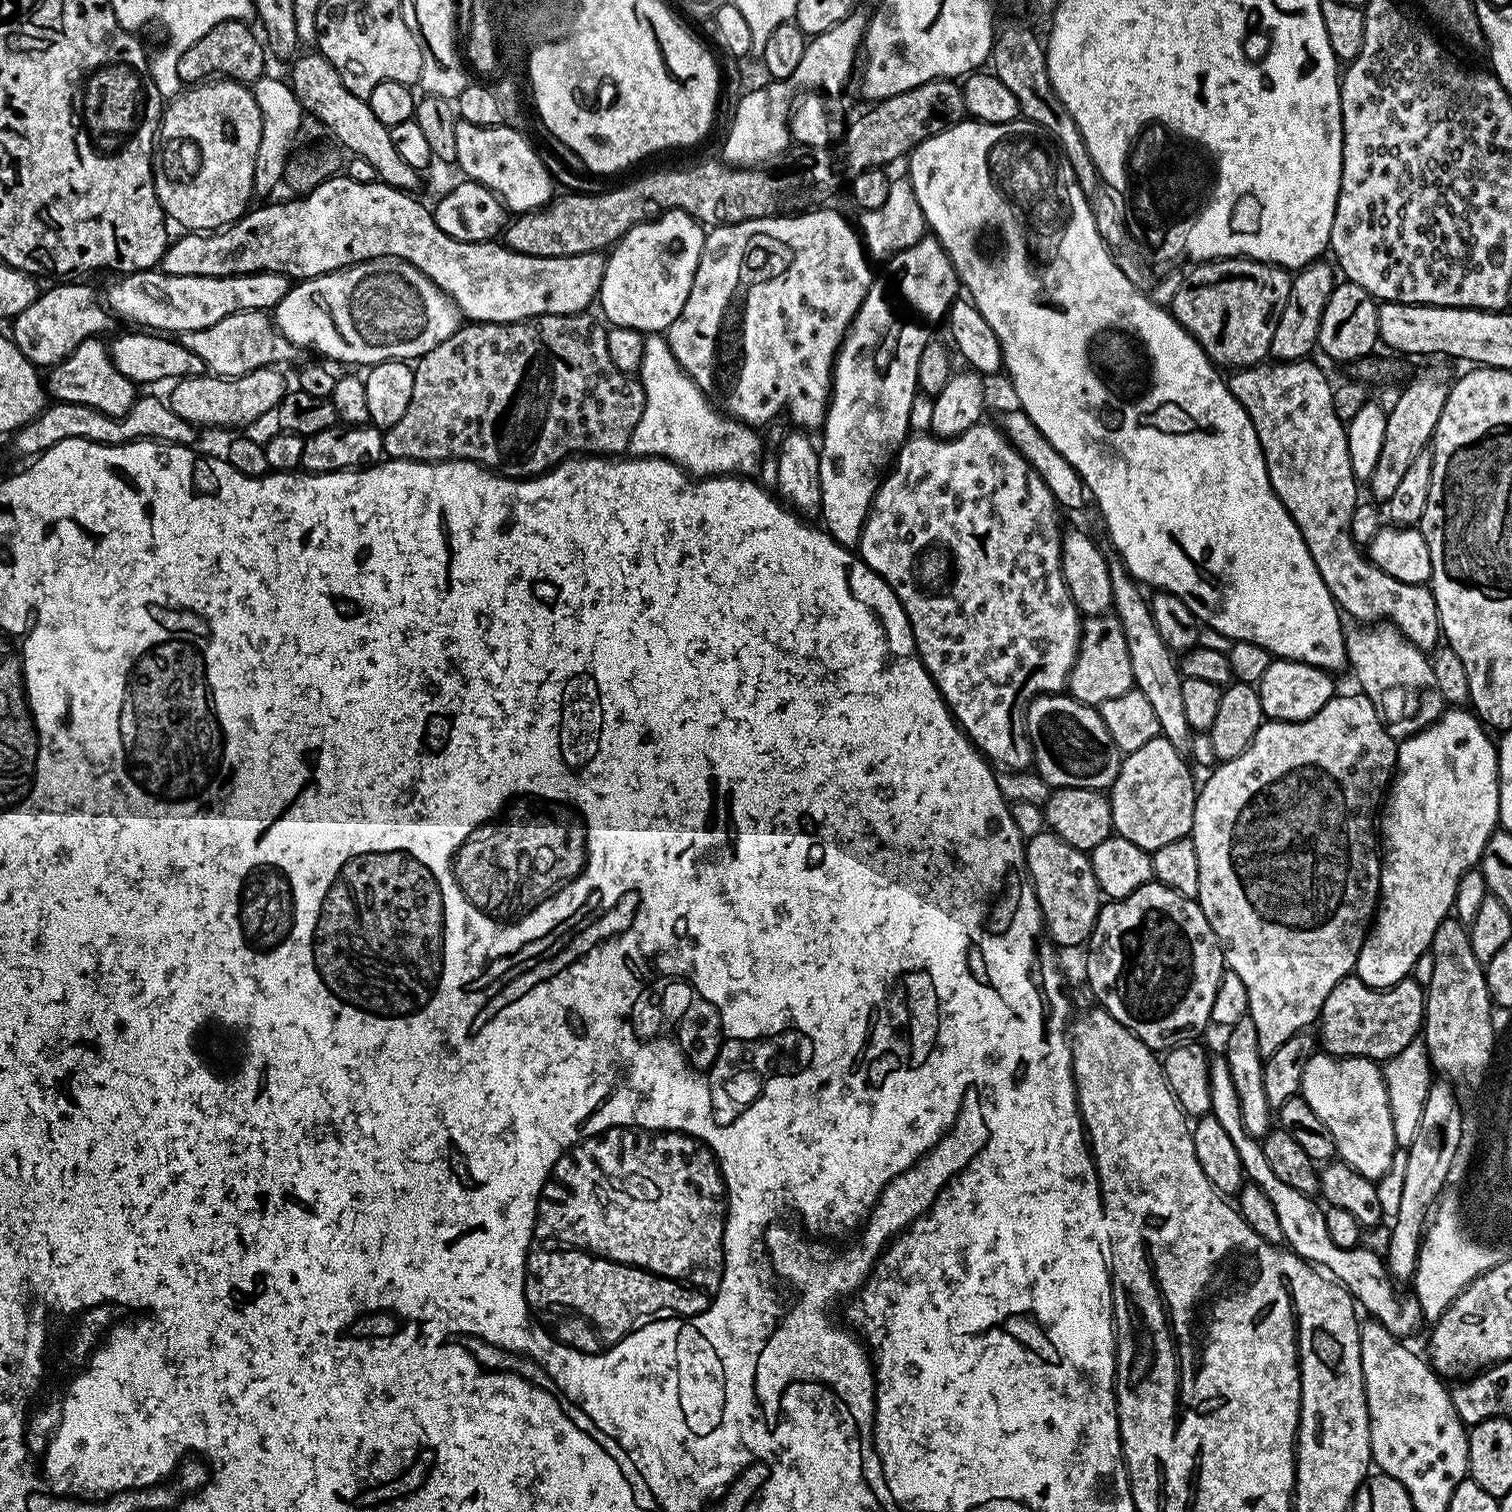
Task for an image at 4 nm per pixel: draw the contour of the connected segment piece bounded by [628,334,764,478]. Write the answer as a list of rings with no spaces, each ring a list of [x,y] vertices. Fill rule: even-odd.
[[[649,335],[644,341],[644,358],[638,379],[644,386],[646,406],[634,434],[630,434],[628,452],[633,457],[661,456],[674,462],[693,478],[709,476],[751,477],[760,468],[764,444],[755,427],[734,420],[719,411],[704,391],[684,373],[668,349],[663,335]]]

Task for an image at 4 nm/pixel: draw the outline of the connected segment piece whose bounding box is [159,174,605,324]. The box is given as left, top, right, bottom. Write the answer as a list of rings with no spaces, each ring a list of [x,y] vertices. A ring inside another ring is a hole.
[[[347,174],[331,175],[323,179],[310,192],[301,195],[298,198],[301,200],[288,200],[285,204],[268,204],[272,202],[264,202],[261,203],[264,204],[261,208],[253,207],[251,210],[245,212],[239,220],[235,220],[232,224],[229,224],[227,228],[221,228],[207,234],[184,234],[181,240],[173,239],[164,252],[164,257],[161,258],[159,267],[163,272],[171,276],[241,276],[242,274],[254,274],[255,272],[280,272],[293,281],[299,282],[309,280],[315,276],[321,276],[322,274],[337,272],[339,268],[349,268],[351,264],[361,264],[363,260],[373,260],[379,256],[393,256],[394,258],[402,258],[406,262],[418,266],[418,270],[422,270],[422,274],[426,274],[426,278],[430,278],[430,282],[434,282],[434,286],[438,286],[455,302],[457,308],[460,309],[461,317],[478,324],[509,324],[510,322],[529,320],[535,316],[545,316],[546,314],[587,313],[589,311],[588,307],[591,304],[593,306],[602,286],[605,257],[601,253],[587,252],[586,254],[574,254],[566,258],[534,258],[530,254],[512,252],[500,242],[475,244],[469,240],[459,240],[440,229],[433,209],[429,205],[427,208],[422,201],[415,200],[410,195],[412,194],[409,194],[403,188],[392,188],[383,182],[367,184],[366,182],[352,181]]]

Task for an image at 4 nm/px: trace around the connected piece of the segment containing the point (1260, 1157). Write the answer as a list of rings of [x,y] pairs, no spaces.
[[[1216,1054],[1209,1059],[1210,1066],[1210,1102],[1211,1115],[1218,1118],[1218,1123],[1225,1128],[1230,1142],[1234,1142],[1234,1150],[1238,1150],[1238,1158],[1244,1167],[1245,1177],[1251,1183],[1257,1184],[1270,1198],[1270,1206],[1274,1206],[1274,1214],[1278,1214],[1278,1222],[1282,1225],[1284,1244],[1309,1265],[1319,1266],[1331,1279],[1344,1285],[1352,1299],[1361,1309],[1364,1308],[1369,1317],[1377,1320],[1386,1330],[1397,1338],[1408,1338],[1411,1332],[1416,1332],[1420,1324],[1425,1323],[1420,1303],[1415,1295],[1396,1297],[1397,1285],[1388,1274],[1387,1263],[1376,1252],[1371,1252],[1365,1246],[1343,1248],[1334,1246],[1330,1233],[1326,1231],[1325,1209],[1319,1208],[1313,1197],[1302,1194],[1298,1190],[1290,1190],[1286,1182],[1281,1182],[1274,1174],[1274,1169],[1266,1162],[1266,1154],[1262,1154],[1262,1144],[1257,1137],[1248,1133],[1242,1122],[1242,1108],[1238,1106],[1238,1090],[1234,1090],[1234,1078],[1230,1078],[1230,1066],[1223,1055]]]

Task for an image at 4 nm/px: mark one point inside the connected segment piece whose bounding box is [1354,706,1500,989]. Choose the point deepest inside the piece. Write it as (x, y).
(1443, 804)

